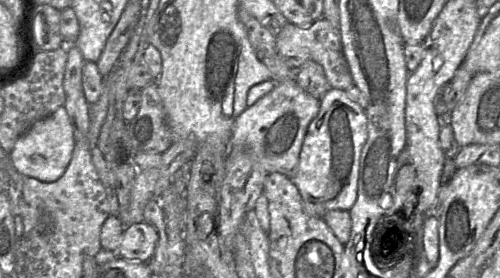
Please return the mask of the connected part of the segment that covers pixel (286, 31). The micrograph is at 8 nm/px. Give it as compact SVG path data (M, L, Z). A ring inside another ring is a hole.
M325 17L316 20L310 27L299 27L287 22L276 35L276 48L280 57L293 69L299 69L307 61L319 63L333 88L347 91L354 85L343 53L340 29Z

